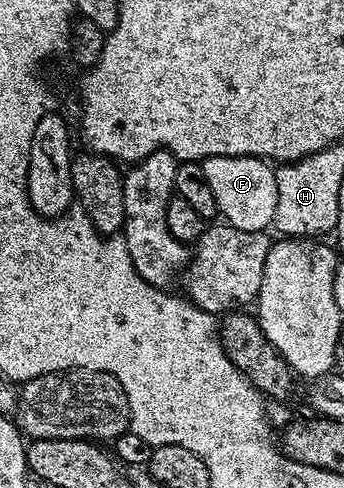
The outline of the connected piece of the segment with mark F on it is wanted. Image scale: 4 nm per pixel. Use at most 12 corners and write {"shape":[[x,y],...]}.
{"shape":[[253,156],[200,162],[224,222],[268,230],[274,168]]}

